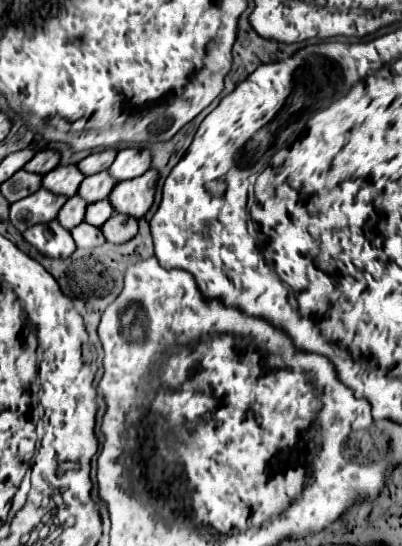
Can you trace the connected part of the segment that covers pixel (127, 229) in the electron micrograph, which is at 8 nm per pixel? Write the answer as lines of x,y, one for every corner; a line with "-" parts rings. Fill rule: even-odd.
114,212
114,216
110,216
104,222
102,232
104,232
104,236
106,236
108,242
122,244
122,242
128,242
130,238
136,236
136,232
138,232
138,220
134,216
124,216
124,214

